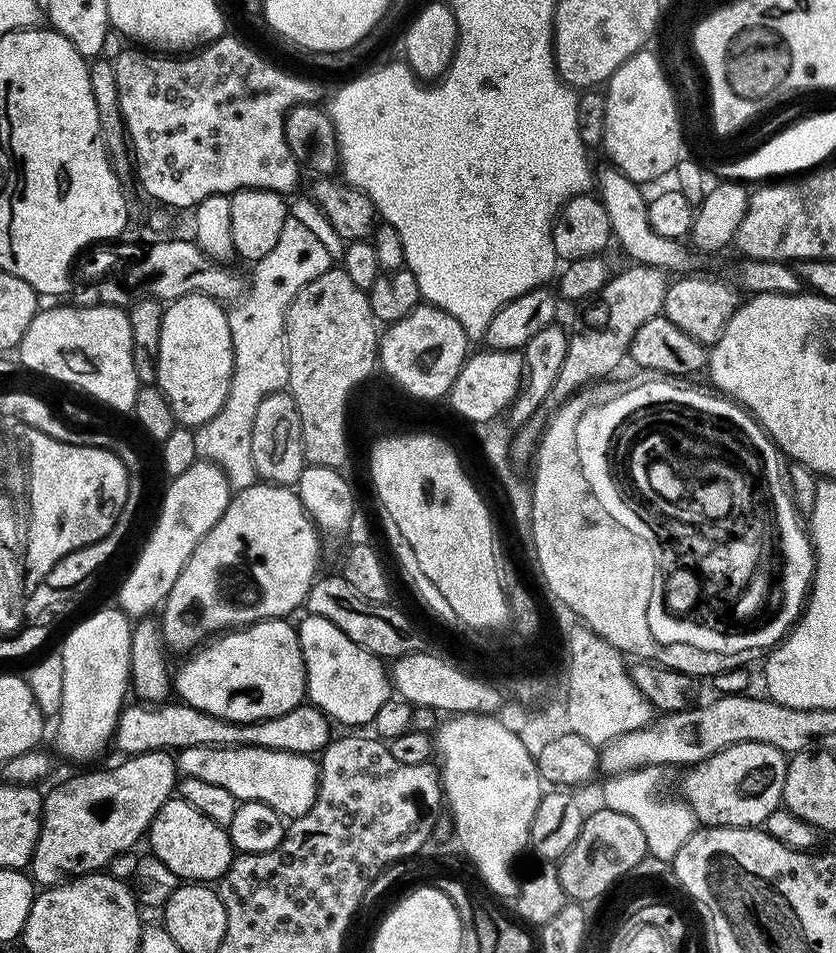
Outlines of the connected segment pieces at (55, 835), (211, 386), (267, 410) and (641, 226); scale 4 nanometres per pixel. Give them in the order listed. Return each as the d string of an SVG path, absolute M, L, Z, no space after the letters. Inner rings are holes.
M171 751L138 753L122 760L109 772L84 772L44 796L44 822L40 825L40 840L30 865L31 879L37 885L52 886L65 878L75 878L111 865L120 853L137 847L136 839L147 833L160 807L173 799L178 788L178 760Z
M190 292L171 301L164 309L162 334L156 363L156 384L172 408L177 423L183 427L197 428L220 412L229 394L233 376L233 340L230 338L228 312L219 299Z
M275 392L259 404L254 430L251 431L251 460L261 481L281 486L292 486L299 481L306 467L304 437L301 434L301 416L290 392Z
M607 167L601 172L599 169L595 173L594 188L598 193L600 205L610 218L615 243L620 243L621 250L632 259L630 261L637 265L658 268L664 274L683 273L685 271L683 268L688 264L689 245L678 240L662 238L660 234L654 234L654 226L650 226L650 218L648 217L648 200L640 193L643 192L641 185L626 178L626 174L622 174L616 167Z

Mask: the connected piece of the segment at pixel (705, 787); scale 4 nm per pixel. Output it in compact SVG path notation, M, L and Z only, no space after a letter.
M742 741L728 745L706 761L716 780L688 780L684 784L687 807L701 825L714 828L751 828L760 826L777 807L781 807L783 782L789 757L782 749L766 742Z

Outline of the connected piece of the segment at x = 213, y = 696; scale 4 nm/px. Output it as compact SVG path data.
M281 618L278 620L260 620L256 624L251 624L245 629L232 630L205 643L196 651L193 651L191 656L172 676L172 688L183 703L198 711L205 712L208 715L215 716L217 720L229 720L231 724L255 724L258 720L269 720L270 718L278 718L280 715L285 715L288 711L294 710L300 704L305 703L305 684L307 682L307 671L304 669L303 652L300 649L299 634L297 629L291 624L288 625L287 619Z

